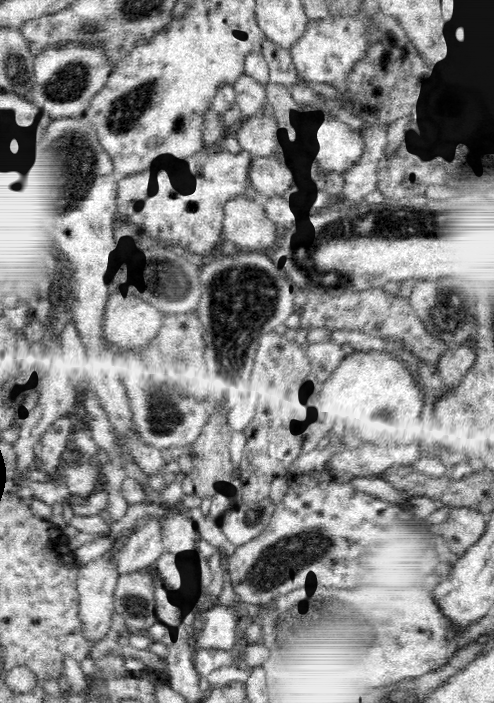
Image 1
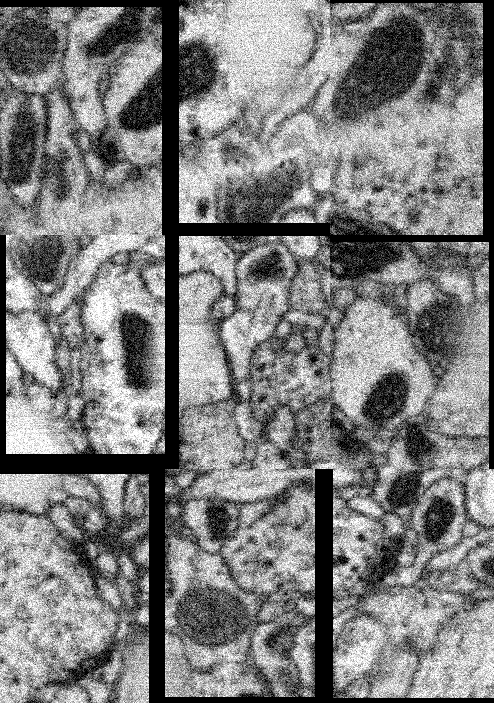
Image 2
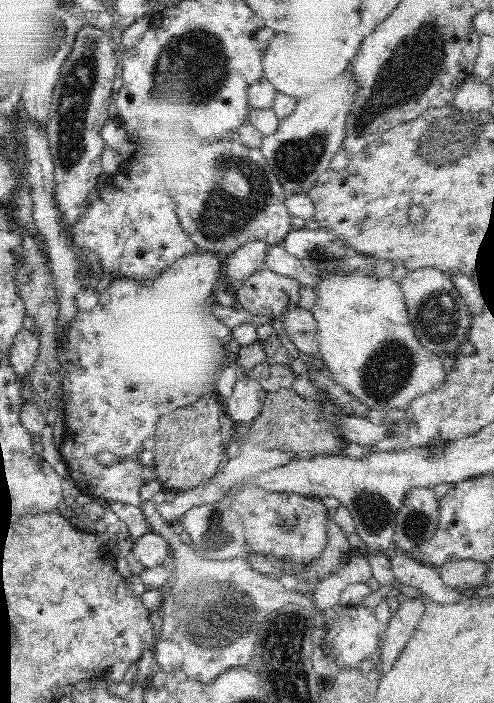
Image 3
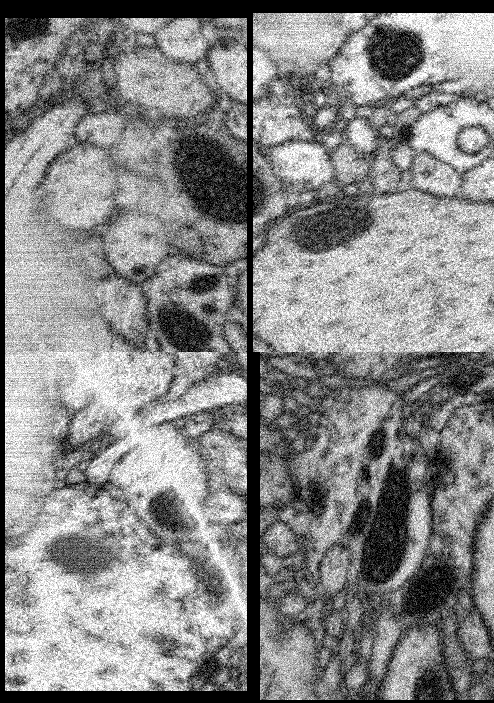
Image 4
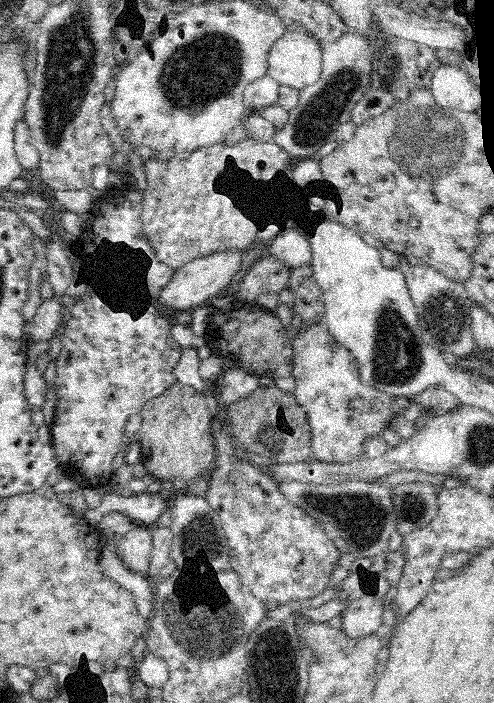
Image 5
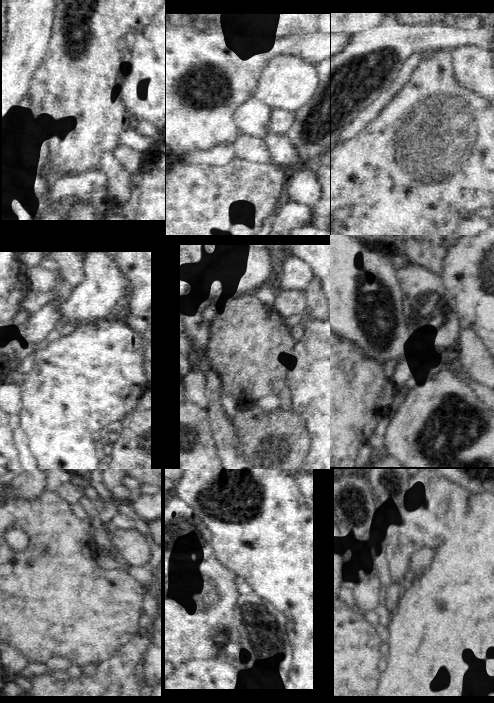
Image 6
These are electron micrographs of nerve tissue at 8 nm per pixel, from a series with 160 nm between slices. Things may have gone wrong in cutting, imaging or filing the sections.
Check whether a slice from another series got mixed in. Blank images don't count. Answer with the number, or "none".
4

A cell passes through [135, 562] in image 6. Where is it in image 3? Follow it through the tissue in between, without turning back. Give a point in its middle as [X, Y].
[150, 550]

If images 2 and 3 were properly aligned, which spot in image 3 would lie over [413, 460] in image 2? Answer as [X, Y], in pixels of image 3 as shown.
[411, 461]

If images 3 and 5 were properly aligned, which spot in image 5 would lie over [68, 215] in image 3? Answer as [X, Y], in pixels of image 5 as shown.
[62, 218]

